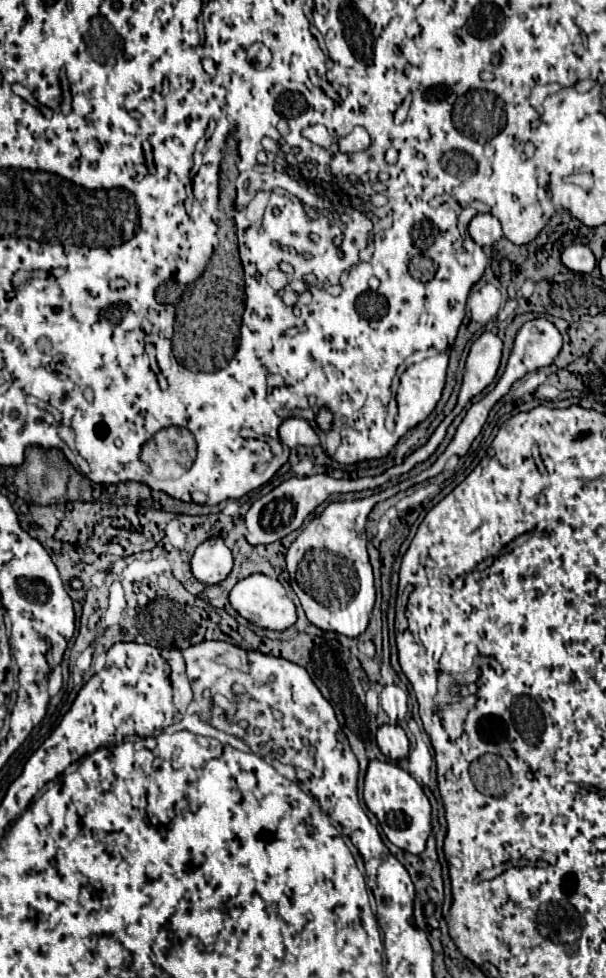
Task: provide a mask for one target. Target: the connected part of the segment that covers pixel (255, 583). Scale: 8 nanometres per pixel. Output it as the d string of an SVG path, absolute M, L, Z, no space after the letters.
M254 573L250 577L244 577L242 581L238 581L238 585L234 585L234 589L230 591L230 605L248 621L252 621L258 627L264 629L272 629L272 631L282 631L288 629L296 623L296 607L292 603L292 599L288 597L286 589L282 587L282 583L274 577L266 577L262 573Z

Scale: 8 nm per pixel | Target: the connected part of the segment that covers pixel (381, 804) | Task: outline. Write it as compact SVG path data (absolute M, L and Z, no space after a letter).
M370 761L364 777L364 803L376 815L386 837L396 845L414 855L422 853L426 839L432 831L430 823L430 801L424 795L420 783L406 773L402 767L386 761Z

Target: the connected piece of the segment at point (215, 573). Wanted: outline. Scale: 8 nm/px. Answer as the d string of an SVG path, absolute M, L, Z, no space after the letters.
M210 537L196 547L192 557L192 573L202 583L218 585L232 571L232 563L232 551L226 547L222 537Z

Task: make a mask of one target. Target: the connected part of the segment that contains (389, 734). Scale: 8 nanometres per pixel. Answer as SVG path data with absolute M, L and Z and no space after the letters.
M380 725L376 731L376 741L378 741L380 751L390 761L398 761L398 759L406 757L410 751L408 737L400 725Z

